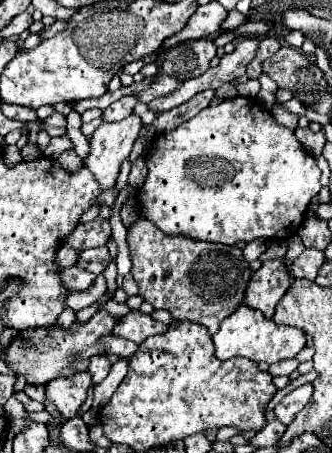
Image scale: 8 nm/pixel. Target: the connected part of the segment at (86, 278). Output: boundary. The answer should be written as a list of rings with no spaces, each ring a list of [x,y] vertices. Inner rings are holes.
[[[65,267],[65,269],[61,269],[59,275],[61,275],[63,285],[69,287],[69,289],[75,289],[75,291],[87,289],[95,279],[93,273],[85,271],[85,269],[79,269],[79,267]]]

